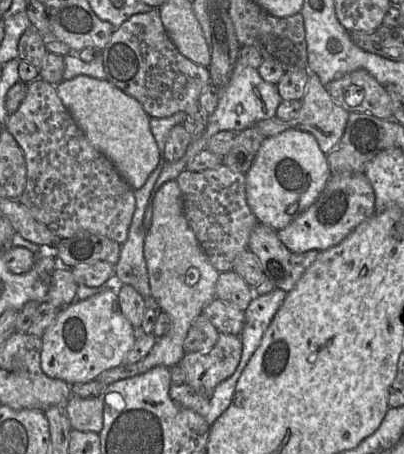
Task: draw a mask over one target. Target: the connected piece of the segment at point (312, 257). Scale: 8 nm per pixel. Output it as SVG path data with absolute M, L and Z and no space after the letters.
M260 222L251 231L248 250L256 255L266 277L286 293L294 289L319 255L317 250L291 252L280 240L277 231Z

